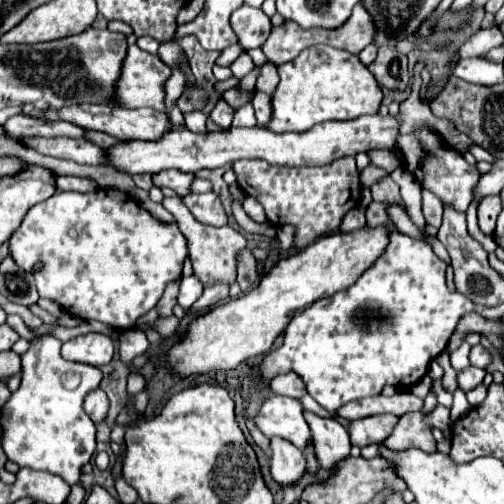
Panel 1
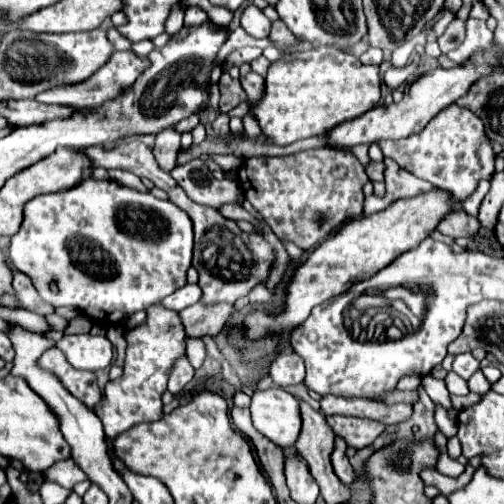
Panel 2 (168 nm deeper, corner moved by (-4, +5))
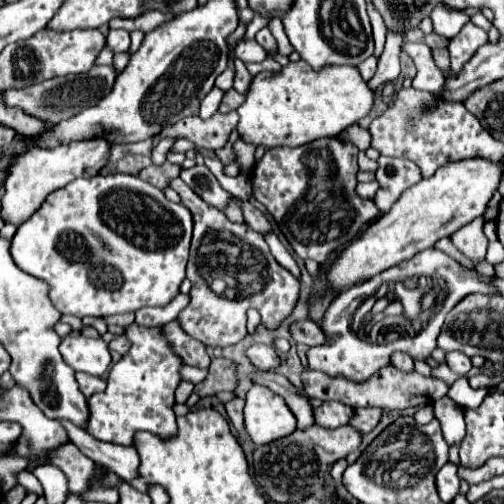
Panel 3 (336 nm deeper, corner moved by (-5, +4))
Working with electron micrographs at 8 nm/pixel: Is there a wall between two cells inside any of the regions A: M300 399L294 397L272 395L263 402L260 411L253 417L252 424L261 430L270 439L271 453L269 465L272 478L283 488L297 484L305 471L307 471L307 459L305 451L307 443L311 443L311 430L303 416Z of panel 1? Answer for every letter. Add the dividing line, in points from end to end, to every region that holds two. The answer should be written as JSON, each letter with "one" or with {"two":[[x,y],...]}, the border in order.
{"A":{"two":[[270,439],[273,436],[283,437],[304,451]]}}

